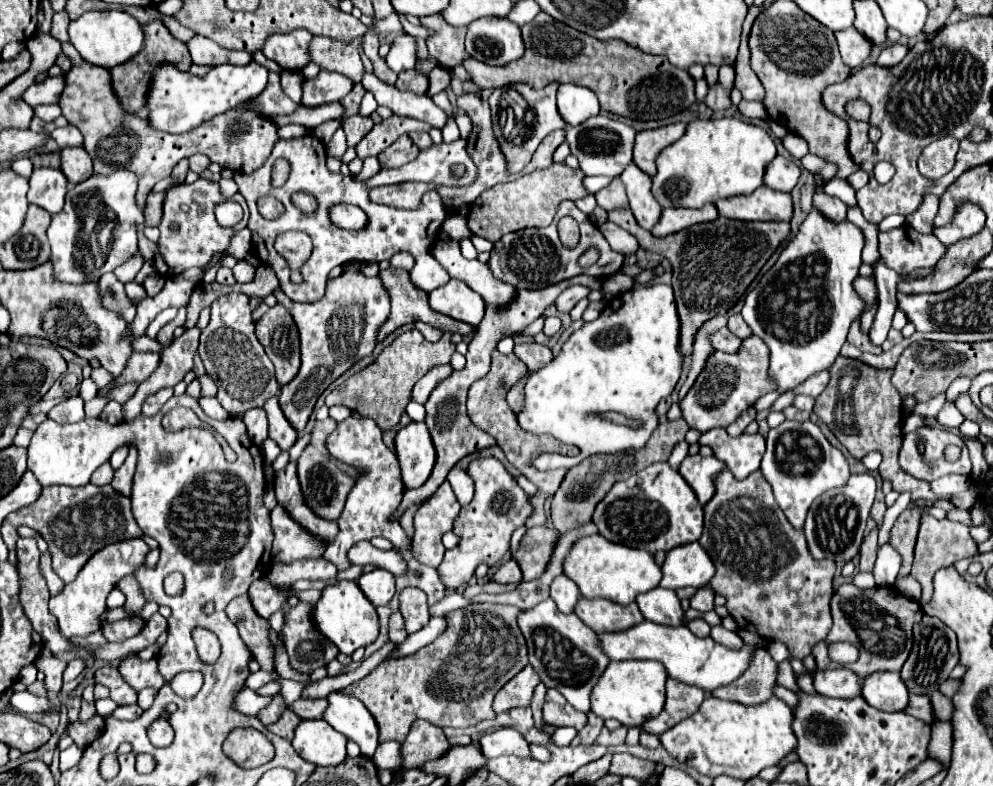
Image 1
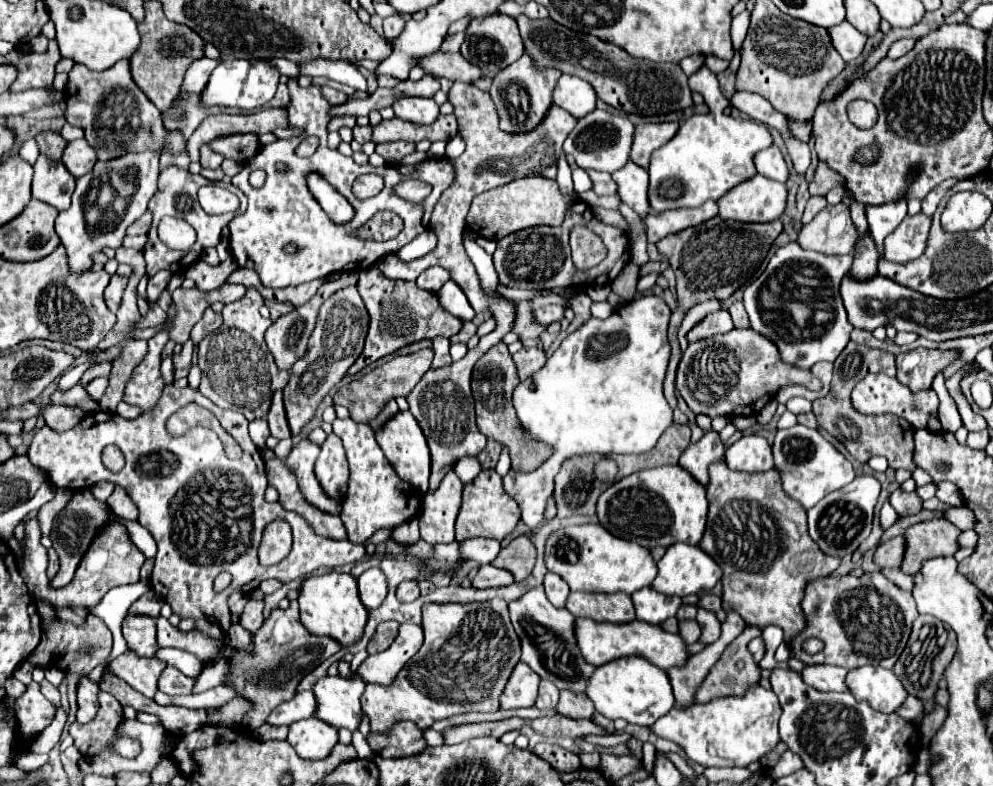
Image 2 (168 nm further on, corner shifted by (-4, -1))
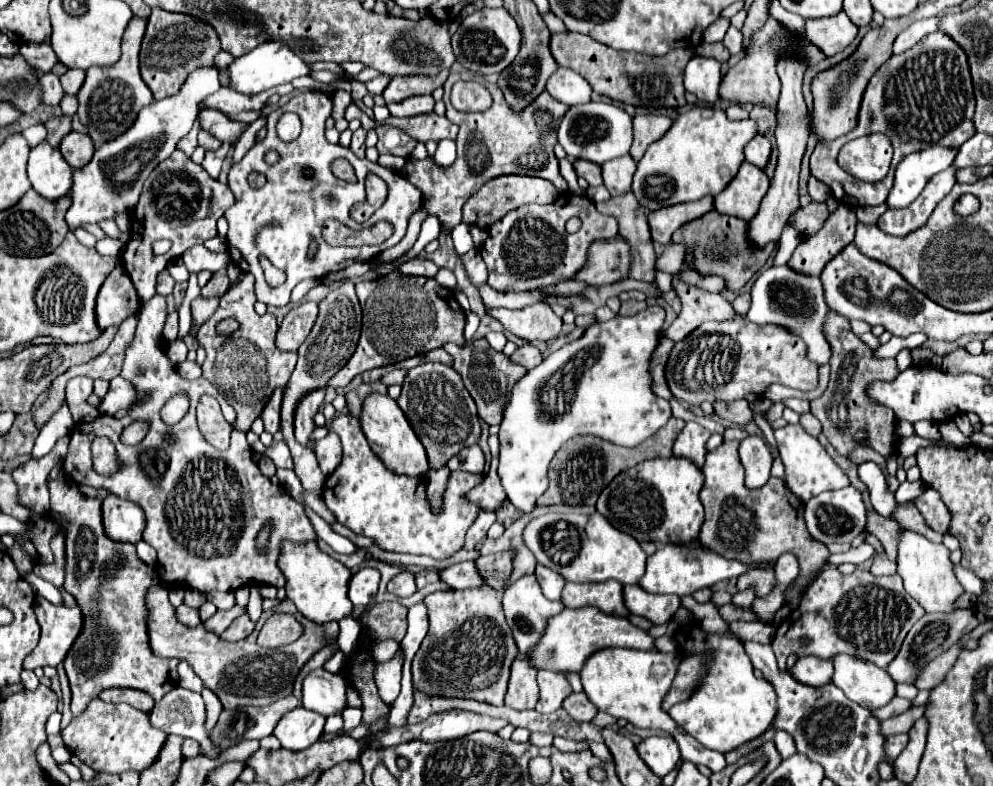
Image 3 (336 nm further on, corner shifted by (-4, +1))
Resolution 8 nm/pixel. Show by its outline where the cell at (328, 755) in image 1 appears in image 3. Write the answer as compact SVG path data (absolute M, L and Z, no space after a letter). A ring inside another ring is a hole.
M298 705L278 721L272 735L276 735L276 739L282 743L284 749L302 751L312 747L320 739L324 723L326 723L324 715L308 711L306 707Z

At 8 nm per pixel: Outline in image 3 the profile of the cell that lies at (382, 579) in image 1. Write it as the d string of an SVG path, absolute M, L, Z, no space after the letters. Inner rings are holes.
M364 567L356 575L350 577L348 599L352 601L354 609L364 609L370 603L374 603L378 583L380 583L380 571L372 567Z

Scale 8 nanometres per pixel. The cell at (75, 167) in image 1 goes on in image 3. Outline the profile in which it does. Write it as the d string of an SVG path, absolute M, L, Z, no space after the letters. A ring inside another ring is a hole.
M70 131L68 135L64 135L58 149L72 169L84 167L84 163L88 163L88 159L92 159L94 155L92 139L88 139L86 133L78 133L78 131Z

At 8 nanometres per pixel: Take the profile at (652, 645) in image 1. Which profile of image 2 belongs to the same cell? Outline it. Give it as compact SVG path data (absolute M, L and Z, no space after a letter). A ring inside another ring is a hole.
M588 619L576 621L576 639L578 645L586 657L586 661L592 661L592 665L604 665L620 657L644 657L652 665L668 671L672 667L684 667L692 653L686 649L684 639L678 633L668 633L660 625L648 625L642 621L632 621L624 625L610 625L610 623L594 623Z

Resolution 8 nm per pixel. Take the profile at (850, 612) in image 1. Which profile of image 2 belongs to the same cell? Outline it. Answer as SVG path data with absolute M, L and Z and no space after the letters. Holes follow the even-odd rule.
M864 573L862 577L830 575L812 581L802 609L808 617L808 629L804 637L796 637L790 643L792 657L802 659L806 665L840 665L850 671L866 665L892 669L908 643L912 621L918 617L912 593L896 587L882 573ZM810 637L824 643L820 653L810 655L804 651L802 645Z

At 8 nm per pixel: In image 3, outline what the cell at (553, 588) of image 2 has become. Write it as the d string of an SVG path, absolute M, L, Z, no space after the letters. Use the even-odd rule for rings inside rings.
M538 565L534 573L536 573L536 579L540 581L544 597L548 597L548 599L560 599L566 581L556 571L552 571L552 569L544 567L544 565Z

